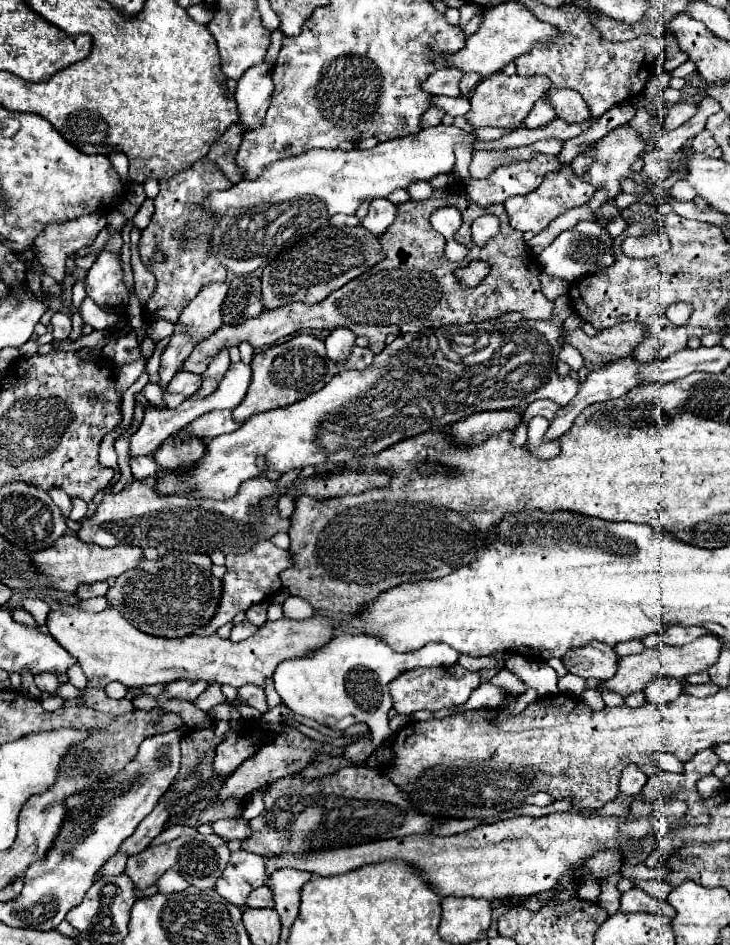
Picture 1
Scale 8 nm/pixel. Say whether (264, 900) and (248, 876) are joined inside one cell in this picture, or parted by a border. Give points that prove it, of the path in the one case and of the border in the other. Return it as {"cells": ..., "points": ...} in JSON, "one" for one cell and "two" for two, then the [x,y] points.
{"cells":"two","points":[[248,908],[246,900],[251,891],[267,883]]}

